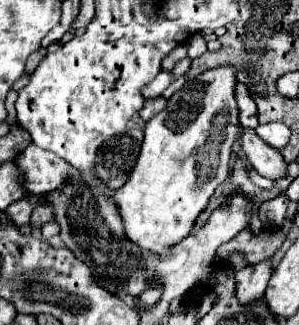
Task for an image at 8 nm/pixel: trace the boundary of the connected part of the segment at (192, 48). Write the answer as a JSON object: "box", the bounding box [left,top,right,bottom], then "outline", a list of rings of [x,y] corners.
{"box":[187,34,207,58],"outline":[[[197,34],[197,36],[193,36],[189,42],[187,42],[187,58],[197,58],[197,56],[201,56],[201,54],[205,54],[207,52],[207,42],[203,40],[203,36],[201,34]]]}

